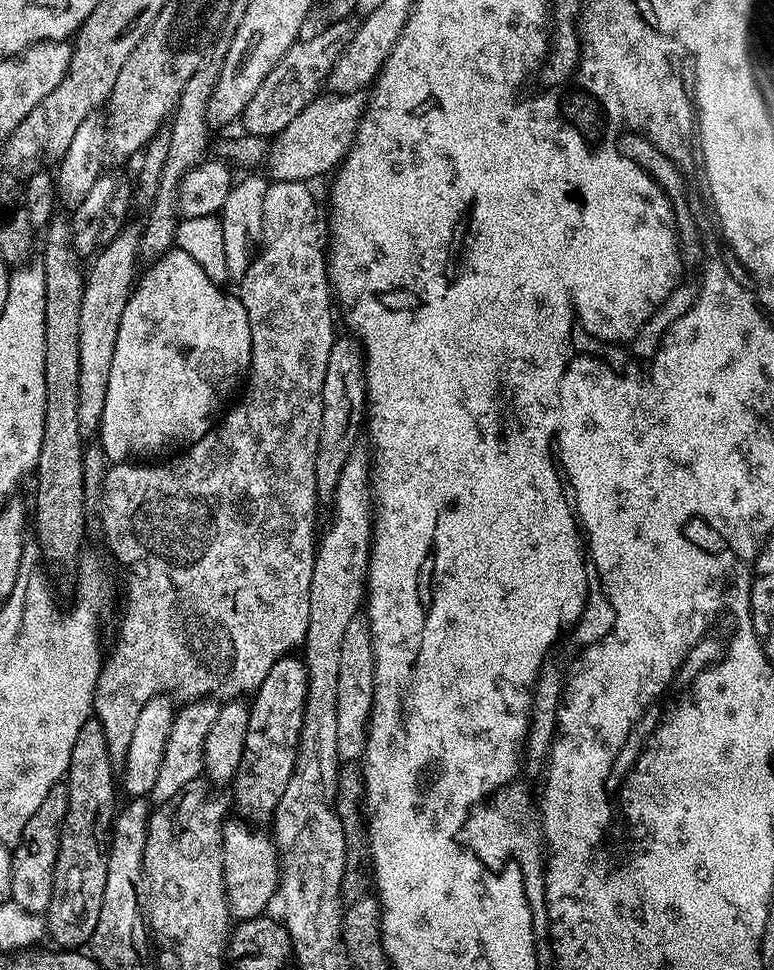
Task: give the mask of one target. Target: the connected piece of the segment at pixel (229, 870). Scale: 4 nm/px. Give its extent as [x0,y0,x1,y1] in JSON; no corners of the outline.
[222,818,280,922]

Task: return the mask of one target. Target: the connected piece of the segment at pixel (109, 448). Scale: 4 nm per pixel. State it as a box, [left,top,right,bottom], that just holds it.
[98,250,252,462]

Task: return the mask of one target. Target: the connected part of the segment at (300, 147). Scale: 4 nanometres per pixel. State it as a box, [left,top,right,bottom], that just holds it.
[266,92,365,182]

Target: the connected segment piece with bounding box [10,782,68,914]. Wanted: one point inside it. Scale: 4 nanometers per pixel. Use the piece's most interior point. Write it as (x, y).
(32, 883)

